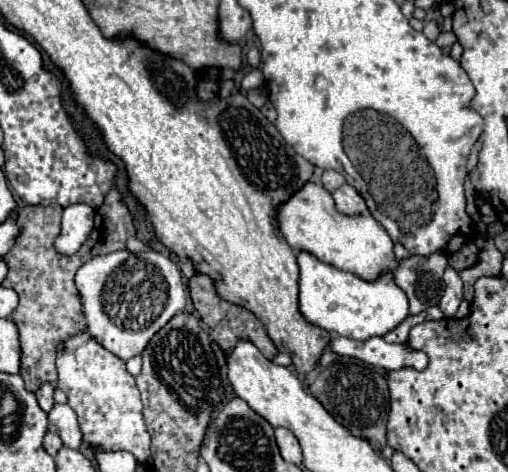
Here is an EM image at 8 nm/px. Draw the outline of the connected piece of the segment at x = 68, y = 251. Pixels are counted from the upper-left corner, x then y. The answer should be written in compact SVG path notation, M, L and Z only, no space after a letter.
M68 205L62 213L62 229L54 239L54 249L60 255L74 255L88 239L94 227L94 209L90 205Z

